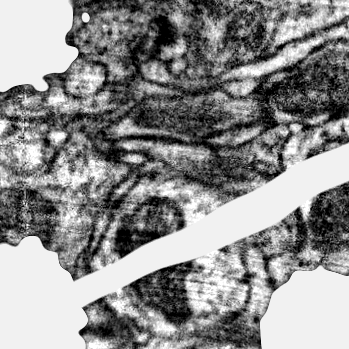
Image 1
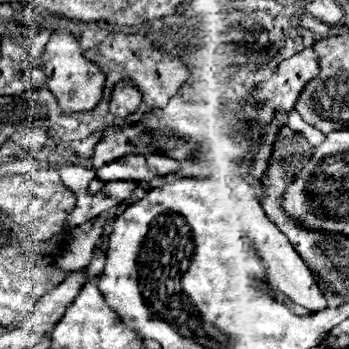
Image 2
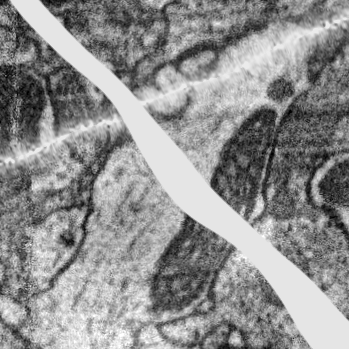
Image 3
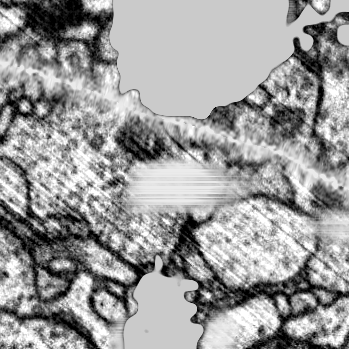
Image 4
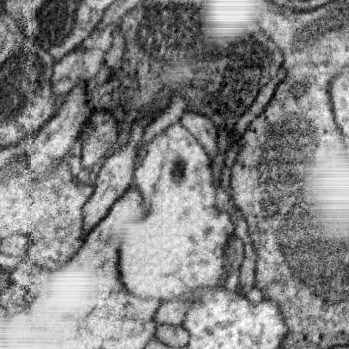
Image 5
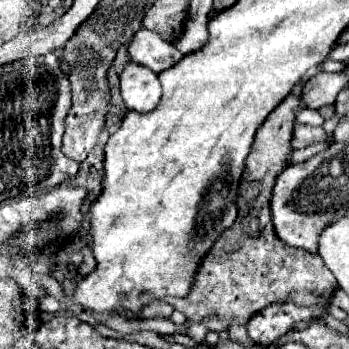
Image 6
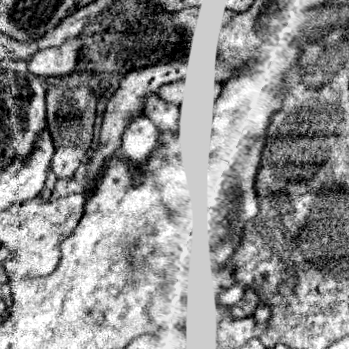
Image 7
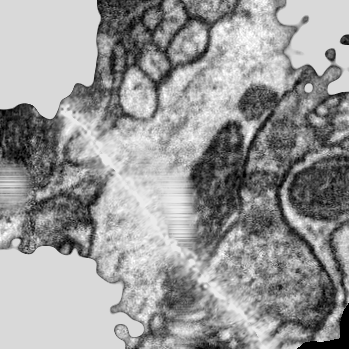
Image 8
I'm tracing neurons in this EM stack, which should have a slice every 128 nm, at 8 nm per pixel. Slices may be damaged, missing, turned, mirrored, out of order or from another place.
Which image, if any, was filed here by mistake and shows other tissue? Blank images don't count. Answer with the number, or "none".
4

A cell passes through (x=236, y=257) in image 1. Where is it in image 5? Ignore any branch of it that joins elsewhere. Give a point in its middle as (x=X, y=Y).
(x=178, y=252)

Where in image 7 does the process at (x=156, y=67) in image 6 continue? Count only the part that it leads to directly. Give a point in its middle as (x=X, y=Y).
(x=166, y=116)

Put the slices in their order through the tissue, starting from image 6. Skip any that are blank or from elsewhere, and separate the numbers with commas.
6, 8, 3, 7, 5, 2, 1

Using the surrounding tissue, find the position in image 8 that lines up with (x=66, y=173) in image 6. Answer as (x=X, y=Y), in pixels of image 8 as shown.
(x=71, y=178)

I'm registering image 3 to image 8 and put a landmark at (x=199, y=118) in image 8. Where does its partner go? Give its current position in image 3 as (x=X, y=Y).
(x=226, y=104)

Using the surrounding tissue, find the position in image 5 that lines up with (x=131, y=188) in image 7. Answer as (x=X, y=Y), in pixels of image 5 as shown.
(x=150, y=181)

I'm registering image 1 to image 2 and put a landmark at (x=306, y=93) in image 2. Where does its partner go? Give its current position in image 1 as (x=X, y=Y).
(x=301, y=85)

